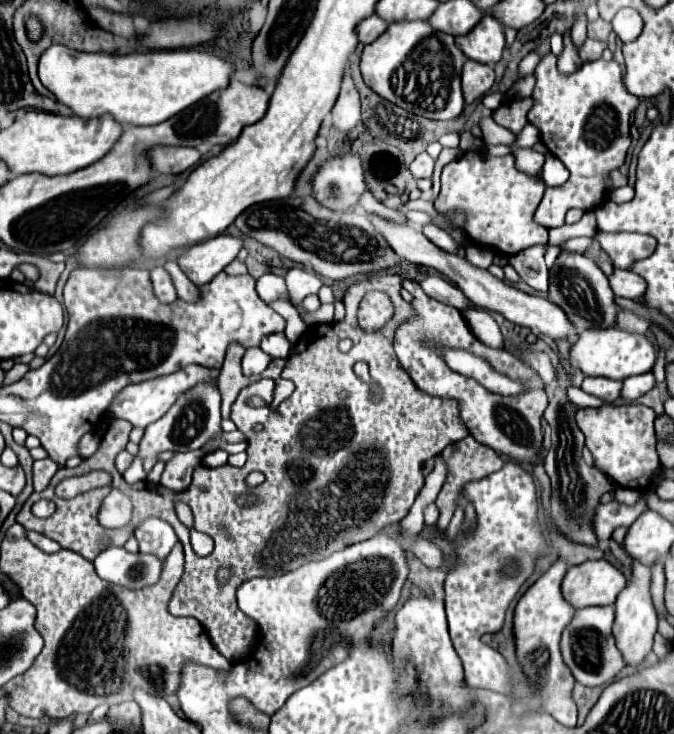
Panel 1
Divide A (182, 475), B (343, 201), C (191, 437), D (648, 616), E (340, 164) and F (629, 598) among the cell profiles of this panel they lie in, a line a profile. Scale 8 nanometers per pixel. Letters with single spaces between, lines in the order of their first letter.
A
B E
C
D F

